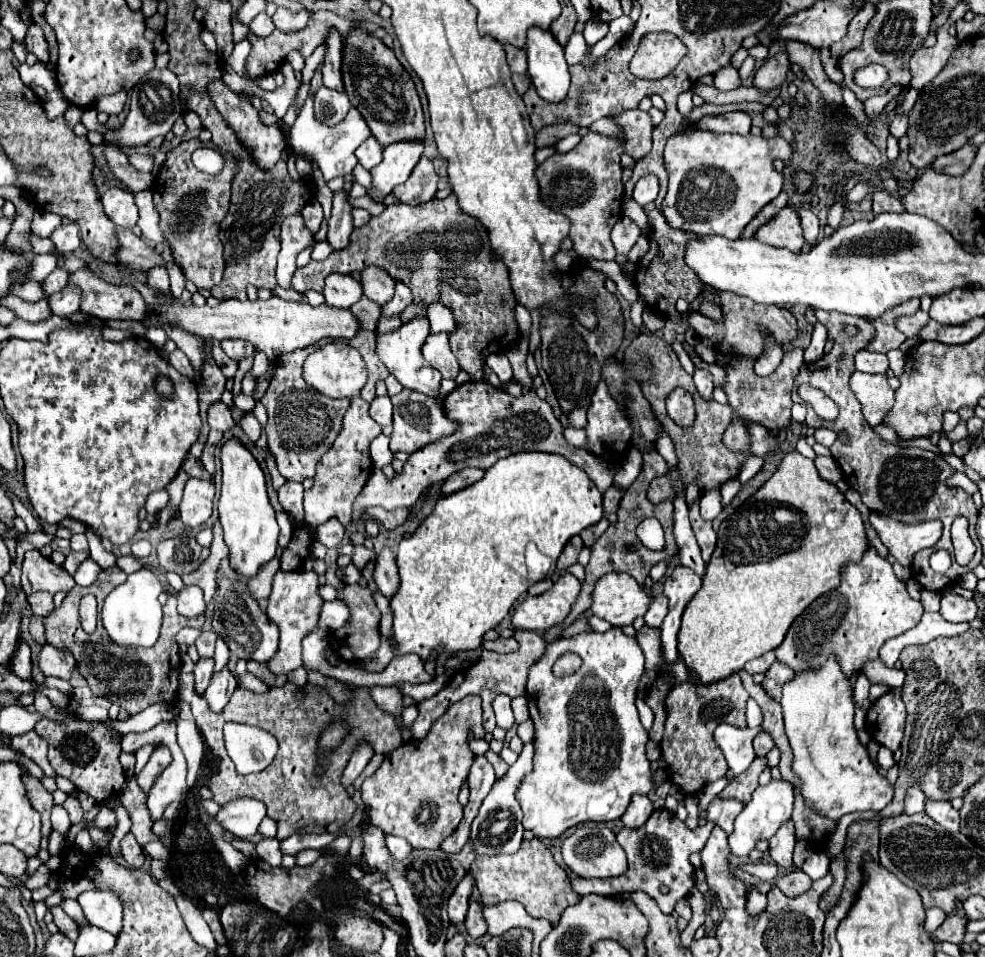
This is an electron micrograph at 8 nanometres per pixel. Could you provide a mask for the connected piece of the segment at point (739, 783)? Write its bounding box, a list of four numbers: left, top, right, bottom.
[719,756,767,802]

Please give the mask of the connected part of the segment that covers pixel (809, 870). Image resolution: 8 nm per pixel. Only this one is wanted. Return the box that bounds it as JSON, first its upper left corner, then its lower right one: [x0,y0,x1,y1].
[801,852,829,880]

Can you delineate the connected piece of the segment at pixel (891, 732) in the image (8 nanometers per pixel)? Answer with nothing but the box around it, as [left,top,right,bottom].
[865,688,905,752]

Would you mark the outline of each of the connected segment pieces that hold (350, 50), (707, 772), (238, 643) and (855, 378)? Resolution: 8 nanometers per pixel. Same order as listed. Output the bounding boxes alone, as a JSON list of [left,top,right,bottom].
[[341,20,425,146],[661,674,749,788],[213,576,279,662],[851,372,893,426]]

